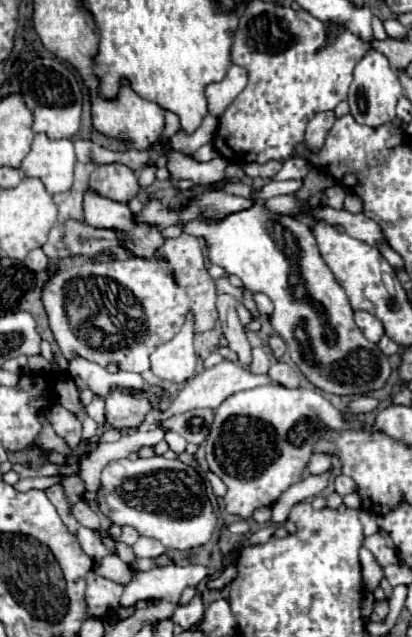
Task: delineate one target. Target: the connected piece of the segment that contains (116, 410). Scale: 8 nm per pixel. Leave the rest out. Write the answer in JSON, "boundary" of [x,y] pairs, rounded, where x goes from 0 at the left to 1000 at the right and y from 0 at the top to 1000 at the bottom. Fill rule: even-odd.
{"boundary":[[[274,606],[255,625],[255,659],[274,669],[333,672],[362,644],[381,641],[386,628],[362,622],[333,622],[328,612],[308,615],[294,606]]]}

